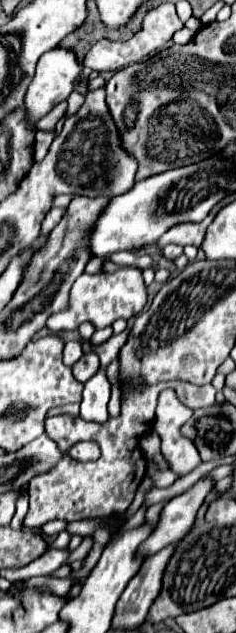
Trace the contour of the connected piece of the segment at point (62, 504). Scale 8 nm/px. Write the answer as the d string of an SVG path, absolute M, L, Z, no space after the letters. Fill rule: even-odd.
M131 382L123 384L121 388L121 412L117 418L109 418L107 422L85 422L79 416L71 414L61 414L45 420L45 434L55 440L57 448L63 452L63 458L47 472L37 474L35 480L29 482L29 512L23 520L25 528L39 528L39 524L45 524L49 520L87 520L87 518L97 518L97 520L107 520L113 518L111 528L98 529L92 535L94 539L91 550L87 552L83 566L77 574L71 574L75 582L83 582L91 568L95 566L95 560L99 560L109 542L110 536L117 532L126 522L125 512L129 504L135 498L137 486L145 474L145 460L143 454L139 452L139 440L153 428L153 412L157 404L157 396L161 390L173 388L177 392L177 398L191 410L201 408L201 406L211 406L215 402L215 388L211 384L205 386L195 386L189 382L159 382L159 384L143 384L143 382ZM81 440L93 440L101 448L101 456L95 462L79 462L67 454L67 450L81 442Z

